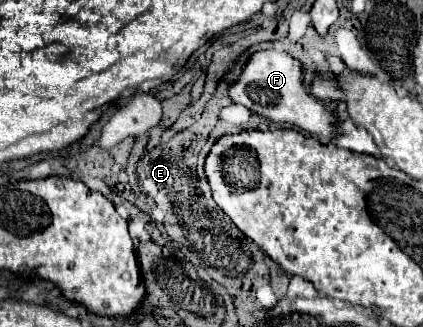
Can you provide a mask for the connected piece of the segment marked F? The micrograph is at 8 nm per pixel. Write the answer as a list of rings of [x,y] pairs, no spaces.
[[[257,51],[249,57],[241,75],[235,83],[229,85],[229,97],[233,103],[241,103],[253,113],[267,117],[273,123],[293,123],[303,131],[309,131],[321,139],[321,143],[329,143],[335,135],[335,107],[325,109],[321,101],[311,97],[301,79],[301,63],[283,51]]]

